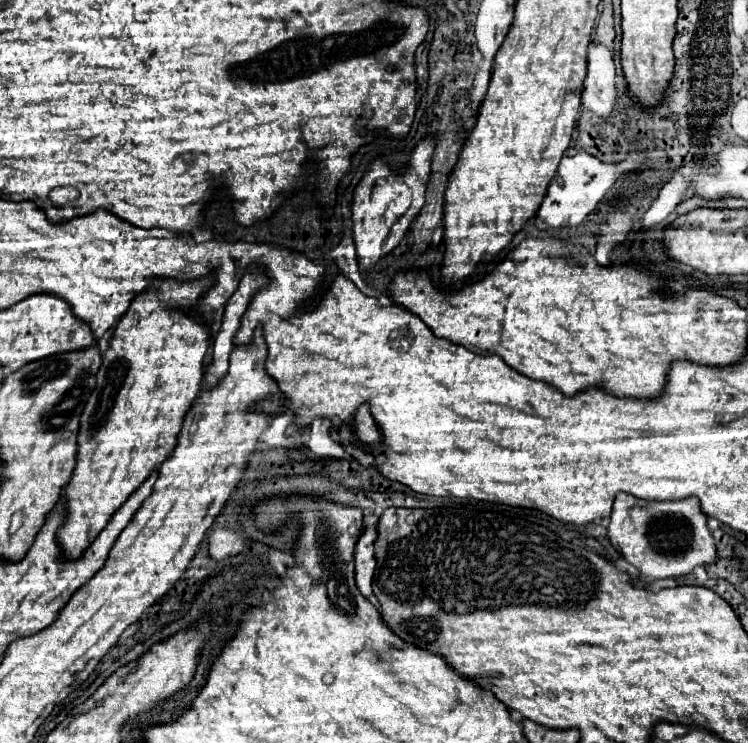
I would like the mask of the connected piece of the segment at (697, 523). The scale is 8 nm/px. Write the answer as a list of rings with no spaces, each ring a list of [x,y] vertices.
[[[618,494],[610,514],[608,538],[612,544],[618,544],[620,554],[638,568],[646,582],[680,578],[690,574],[696,566],[716,562],[716,544],[706,522],[708,518],[698,500],[646,502],[630,494]]]

